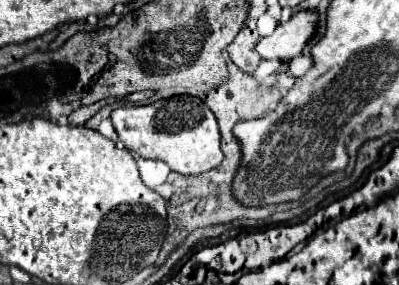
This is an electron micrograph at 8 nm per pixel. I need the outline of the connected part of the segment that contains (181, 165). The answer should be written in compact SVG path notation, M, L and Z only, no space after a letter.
M172 96L148 106L116 108L112 122L120 144L142 158L162 160L174 172L202 174L216 168L222 162L220 130L216 116L208 106L194 96Z

